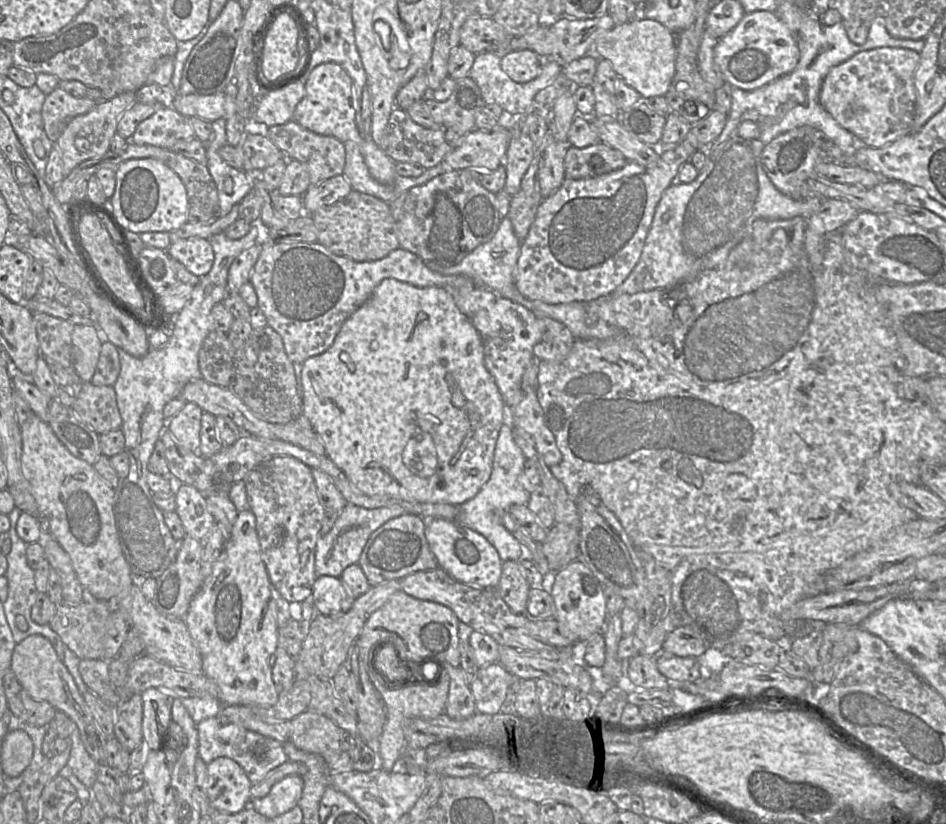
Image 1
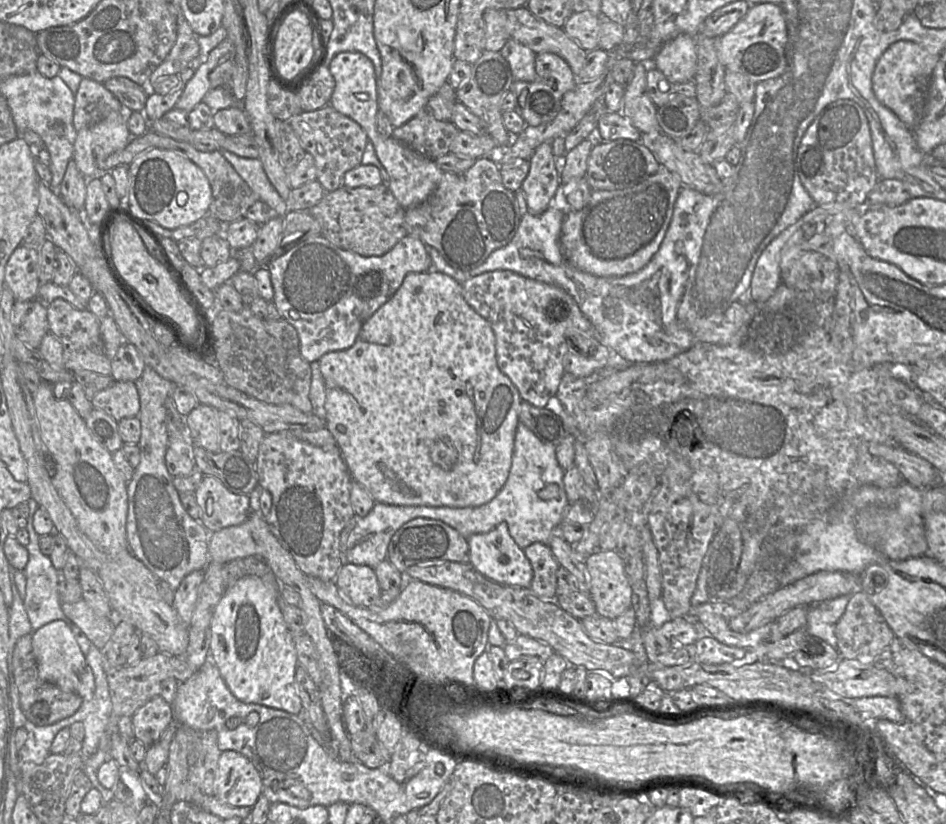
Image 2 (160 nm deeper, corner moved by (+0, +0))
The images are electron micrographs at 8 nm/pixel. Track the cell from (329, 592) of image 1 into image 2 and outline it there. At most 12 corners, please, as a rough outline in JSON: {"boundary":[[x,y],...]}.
{"boundary":[[345,563],[333,581],[348,603],[379,604],[373,567]]}

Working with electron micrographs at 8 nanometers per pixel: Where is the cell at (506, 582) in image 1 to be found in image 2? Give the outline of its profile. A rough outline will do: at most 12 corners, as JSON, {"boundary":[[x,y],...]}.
{"boundary":[[550,547],[524,549],[533,570],[530,590],[553,600],[560,566]]}

